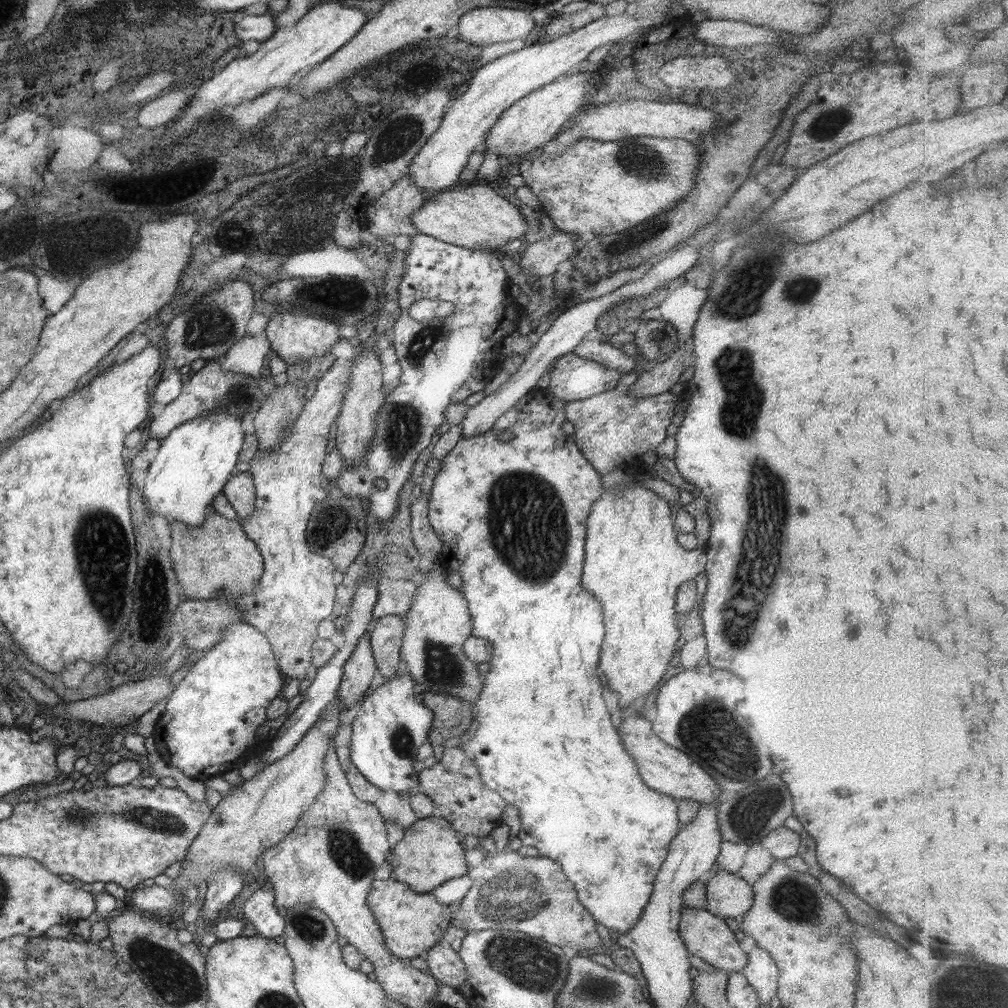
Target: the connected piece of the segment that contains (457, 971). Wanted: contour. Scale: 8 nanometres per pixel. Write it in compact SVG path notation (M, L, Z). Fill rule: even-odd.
M438 941L425 954L432 976L455 989L466 982L465 964L447 941Z

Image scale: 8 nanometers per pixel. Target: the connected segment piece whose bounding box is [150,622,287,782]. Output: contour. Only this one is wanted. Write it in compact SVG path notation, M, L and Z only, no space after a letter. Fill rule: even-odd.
M230 624L224 628L218 644L194 663L169 696L166 711L157 720L150 745L188 778L202 782L222 775L237 768L242 754L254 747L258 728L267 720L266 709L274 698L282 696L286 682L287 677L279 670L268 640L251 625Z

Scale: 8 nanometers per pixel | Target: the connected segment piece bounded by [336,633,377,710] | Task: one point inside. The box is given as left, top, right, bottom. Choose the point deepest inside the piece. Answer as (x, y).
(359, 671)

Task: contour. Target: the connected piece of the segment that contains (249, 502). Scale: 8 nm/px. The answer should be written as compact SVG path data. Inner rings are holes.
M235 472L224 485L223 493L230 501L237 514L237 520L252 514L256 503L256 489L252 475L246 472Z

